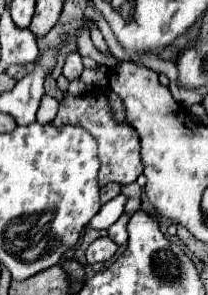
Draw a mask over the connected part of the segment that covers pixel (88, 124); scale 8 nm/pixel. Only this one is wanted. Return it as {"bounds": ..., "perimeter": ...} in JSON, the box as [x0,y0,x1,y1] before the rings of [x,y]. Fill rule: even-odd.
{"bounds":[51,93,143,187],"perimeter":[[[87,93],[87,95],[65,95],[65,99],[59,105],[59,113],[55,117],[55,121],[51,123],[53,127],[63,127],[63,125],[79,125],[85,131],[89,131],[97,145],[97,157],[99,157],[99,187],[107,185],[107,181],[115,181],[121,185],[127,183],[135,183],[137,177],[143,173],[143,159],[141,159],[141,147],[139,147],[139,135],[133,127],[129,125],[121,125],[113,119],[109,105],[107,105],[107,97],[105,93]]]}

